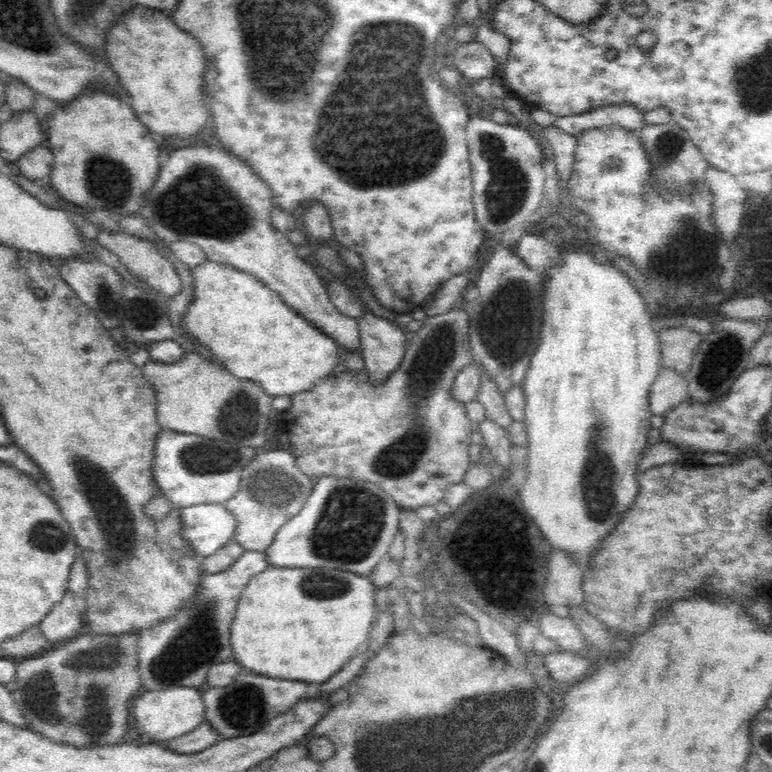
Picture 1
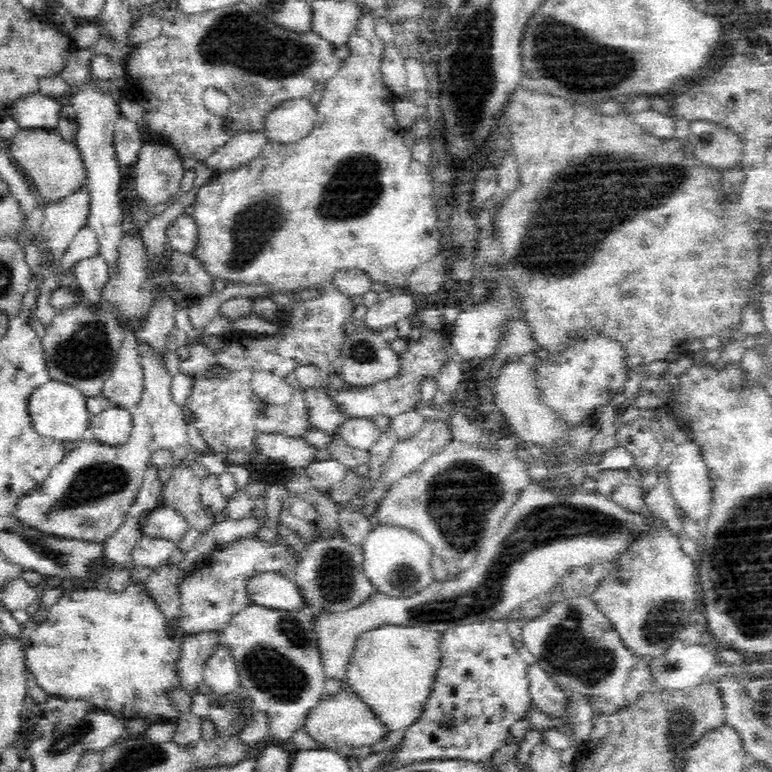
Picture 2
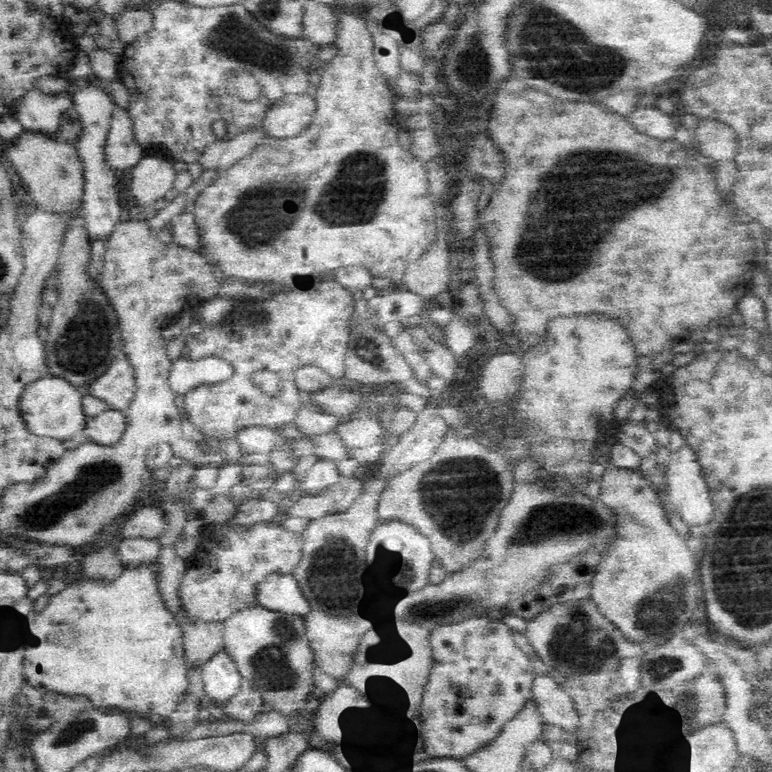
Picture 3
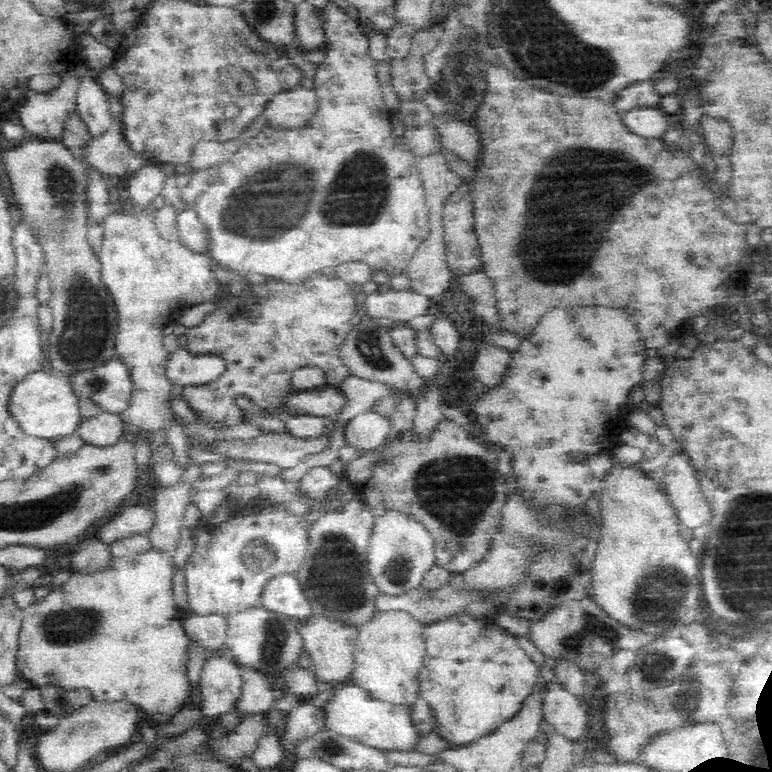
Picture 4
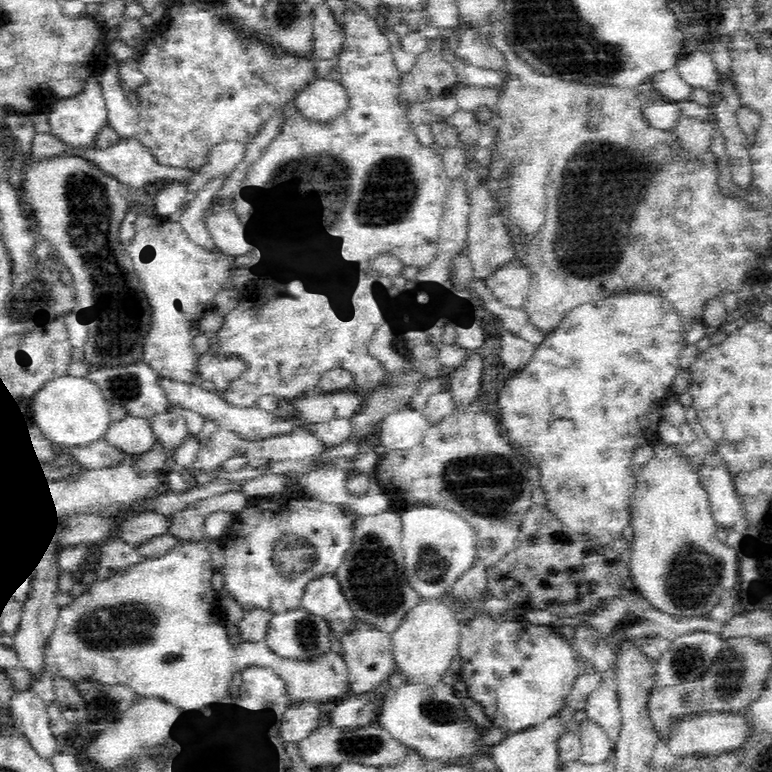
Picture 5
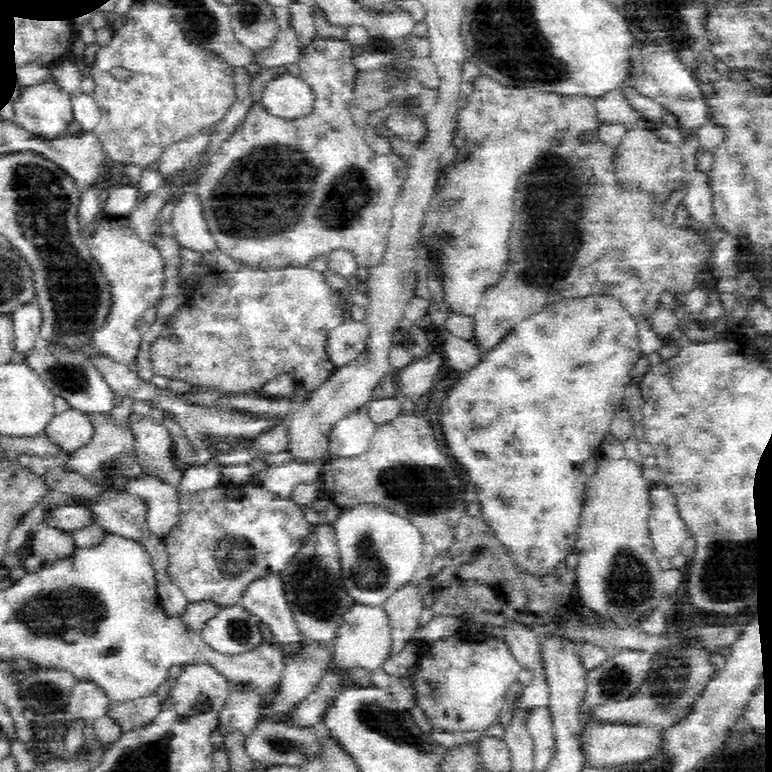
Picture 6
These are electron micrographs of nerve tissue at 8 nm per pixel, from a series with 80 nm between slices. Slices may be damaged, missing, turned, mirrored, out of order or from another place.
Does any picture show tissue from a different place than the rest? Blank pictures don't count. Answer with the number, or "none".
1

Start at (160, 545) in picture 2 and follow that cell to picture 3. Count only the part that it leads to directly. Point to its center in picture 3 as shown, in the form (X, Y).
(133, 552)

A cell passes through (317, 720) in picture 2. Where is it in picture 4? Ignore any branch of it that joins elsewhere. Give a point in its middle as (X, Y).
(386, 726)

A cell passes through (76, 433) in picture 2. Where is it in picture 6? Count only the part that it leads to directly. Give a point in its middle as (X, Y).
(13, 400)

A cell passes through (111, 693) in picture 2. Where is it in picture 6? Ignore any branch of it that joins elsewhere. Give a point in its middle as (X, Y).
(88, 613)

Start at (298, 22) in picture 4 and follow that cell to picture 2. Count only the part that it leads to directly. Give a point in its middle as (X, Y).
(333, 20)

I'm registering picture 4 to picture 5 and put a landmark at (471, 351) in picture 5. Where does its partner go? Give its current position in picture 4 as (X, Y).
(438, 353)

